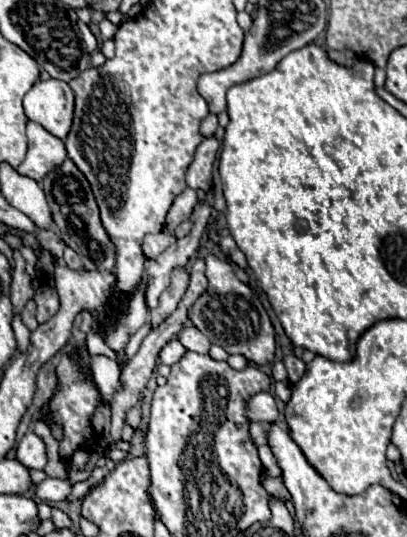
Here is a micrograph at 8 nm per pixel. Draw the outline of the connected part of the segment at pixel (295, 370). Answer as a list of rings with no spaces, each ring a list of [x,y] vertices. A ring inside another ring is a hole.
[[[285,356],[283,358],[283,364],[287,368],[287,374],[289,374],[289,382],[291,384],[297,384],[305,372],[305,364],[303,360],[299,360],[297,356]]]

